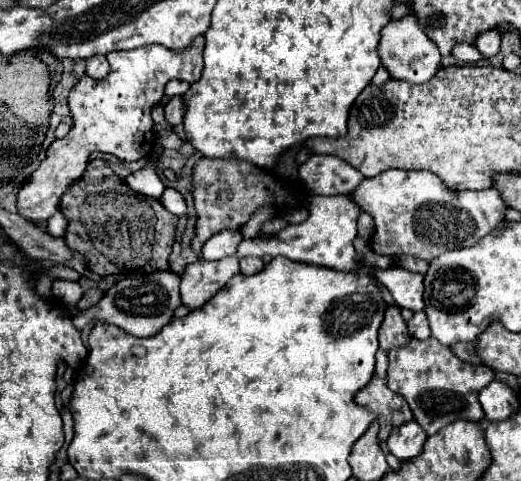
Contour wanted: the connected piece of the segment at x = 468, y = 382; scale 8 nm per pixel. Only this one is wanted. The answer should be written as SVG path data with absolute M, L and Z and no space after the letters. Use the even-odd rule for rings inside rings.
M412 338L408 346L390 350L388 360L388 388L406 398L414 420L428 436L436 434L454 420L480 422L484 418L482 406L478 404L478 392L494 380L492 368L462 362L450 348L438 344L434 338Z

